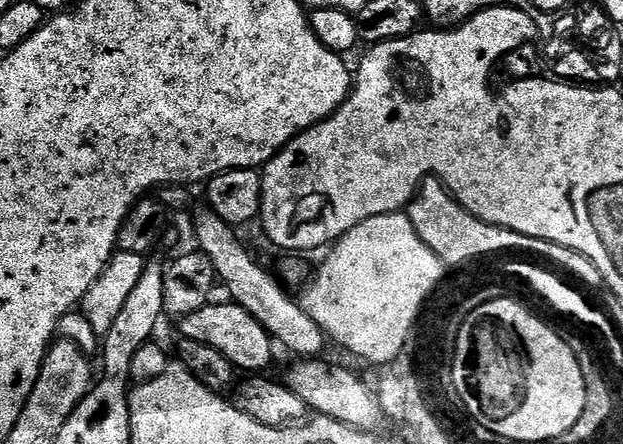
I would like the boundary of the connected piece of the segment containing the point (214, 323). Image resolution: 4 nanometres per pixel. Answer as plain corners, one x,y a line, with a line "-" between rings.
213,301
202,309
191,311
189,315
179,320
180,335
186,339
202,341
204,345
214,345
218,353
222,353
232,363
232,366
244,373
264,373
272,363
272,347
274,340
268,330
261,325
246,309
237,303

